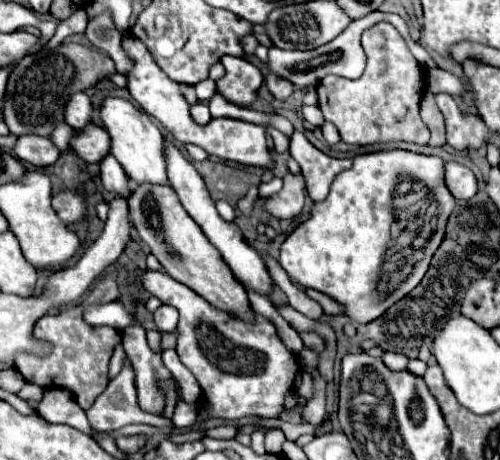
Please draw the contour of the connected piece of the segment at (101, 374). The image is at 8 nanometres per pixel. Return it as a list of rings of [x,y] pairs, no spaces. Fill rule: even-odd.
[[[98,283],[90,295],[80,305],[70,305],[62,309],[58,315],[42,317],[34,327],[34,337],[46,339],[54,345],[52,355],[44,359],[16,359],[16,369],[24,375],[28,383],[36,383],[40,387],[68,387],[72,389],[76,403],[86,411],[94,399],[108,385],[108,363],[114,351],[114,345],[120,341],[120,333],[112,327],[92,327],[84,321],[84,309],[88,305],[104,305],[118,299],[116,285]]]

